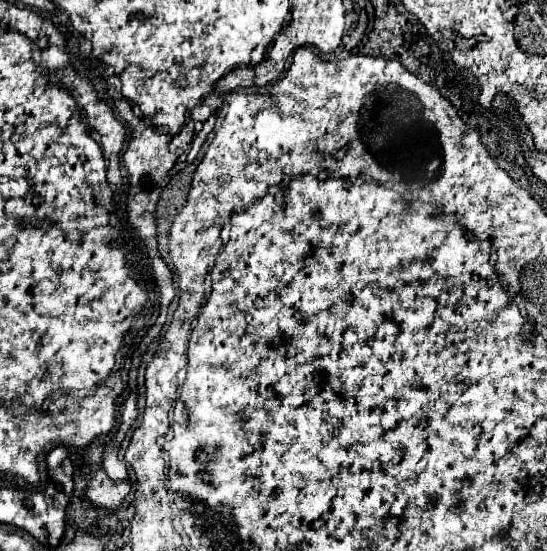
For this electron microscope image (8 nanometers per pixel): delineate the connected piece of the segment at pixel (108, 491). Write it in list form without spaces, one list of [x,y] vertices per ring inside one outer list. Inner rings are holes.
[[[100,470],[90,480],[90,488],[86,490],[86,496],[102,508],[118,510],[118,506],[128,498],[130,490],[132,490],[130,482],[114,482],[106,476],[104,470]]]

